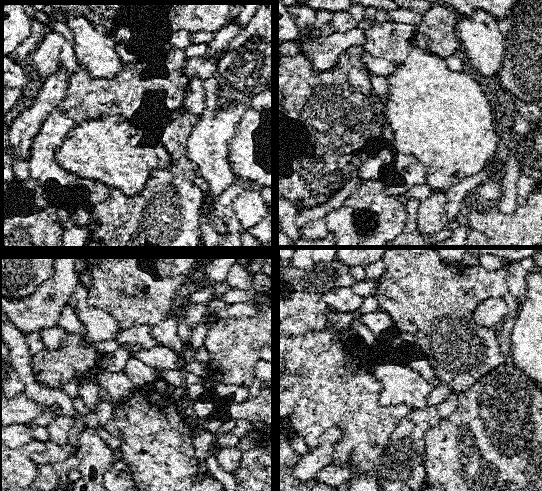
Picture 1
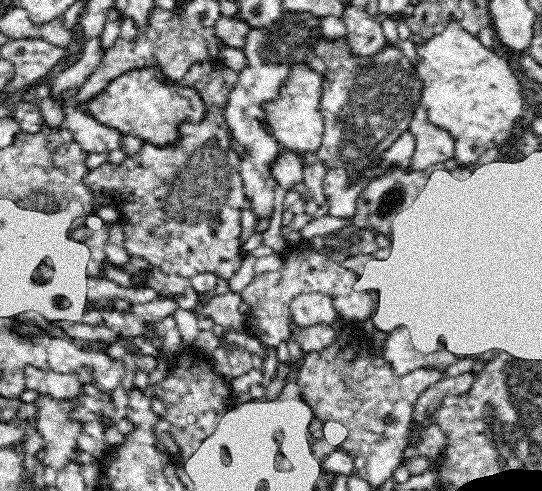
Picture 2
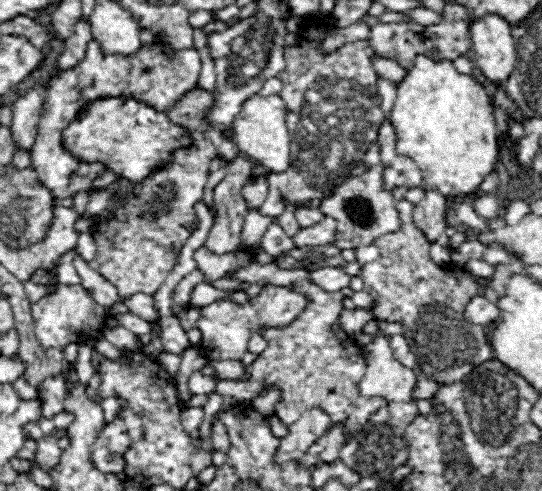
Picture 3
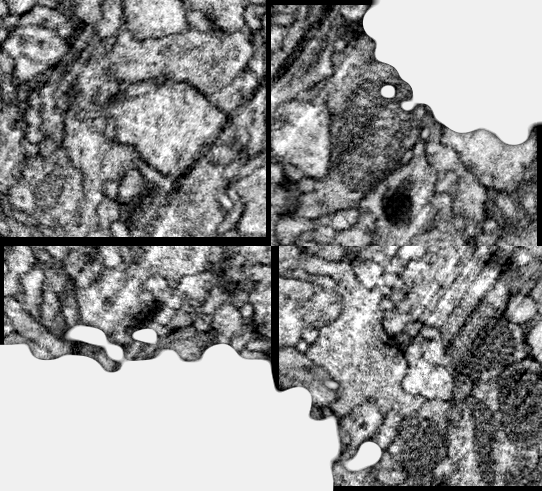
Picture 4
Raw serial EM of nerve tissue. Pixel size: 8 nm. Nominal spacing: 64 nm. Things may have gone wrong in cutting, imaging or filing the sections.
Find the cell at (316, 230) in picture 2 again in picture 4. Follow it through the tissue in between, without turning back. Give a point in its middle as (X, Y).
(362, 237)

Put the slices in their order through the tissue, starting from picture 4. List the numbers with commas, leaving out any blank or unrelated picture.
4, 3, 1, 2

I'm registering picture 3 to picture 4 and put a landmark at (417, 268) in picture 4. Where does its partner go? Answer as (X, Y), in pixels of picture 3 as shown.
(374, 270)

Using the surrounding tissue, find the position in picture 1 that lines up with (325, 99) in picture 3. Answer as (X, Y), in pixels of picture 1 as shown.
(323, 105)

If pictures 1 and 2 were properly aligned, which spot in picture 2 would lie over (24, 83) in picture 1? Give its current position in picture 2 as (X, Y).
(69, 42)

